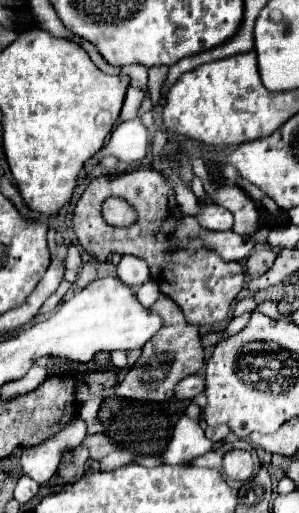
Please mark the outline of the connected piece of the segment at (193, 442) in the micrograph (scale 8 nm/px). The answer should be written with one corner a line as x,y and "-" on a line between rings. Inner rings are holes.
181,416
175,424
169,448
163,454
165,464
187,464
195,456
201,456
213,448
213,442
203,434
197,420

